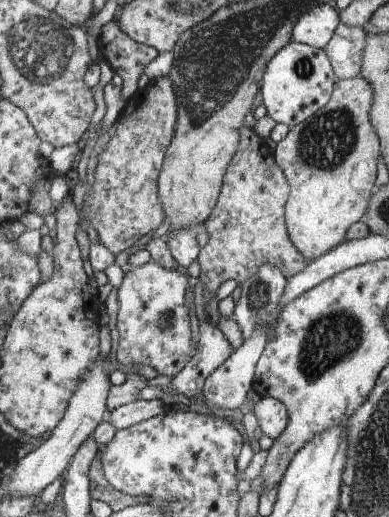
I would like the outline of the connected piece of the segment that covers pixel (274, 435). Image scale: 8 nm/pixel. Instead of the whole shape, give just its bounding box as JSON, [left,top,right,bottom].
[254,397,288,440]

